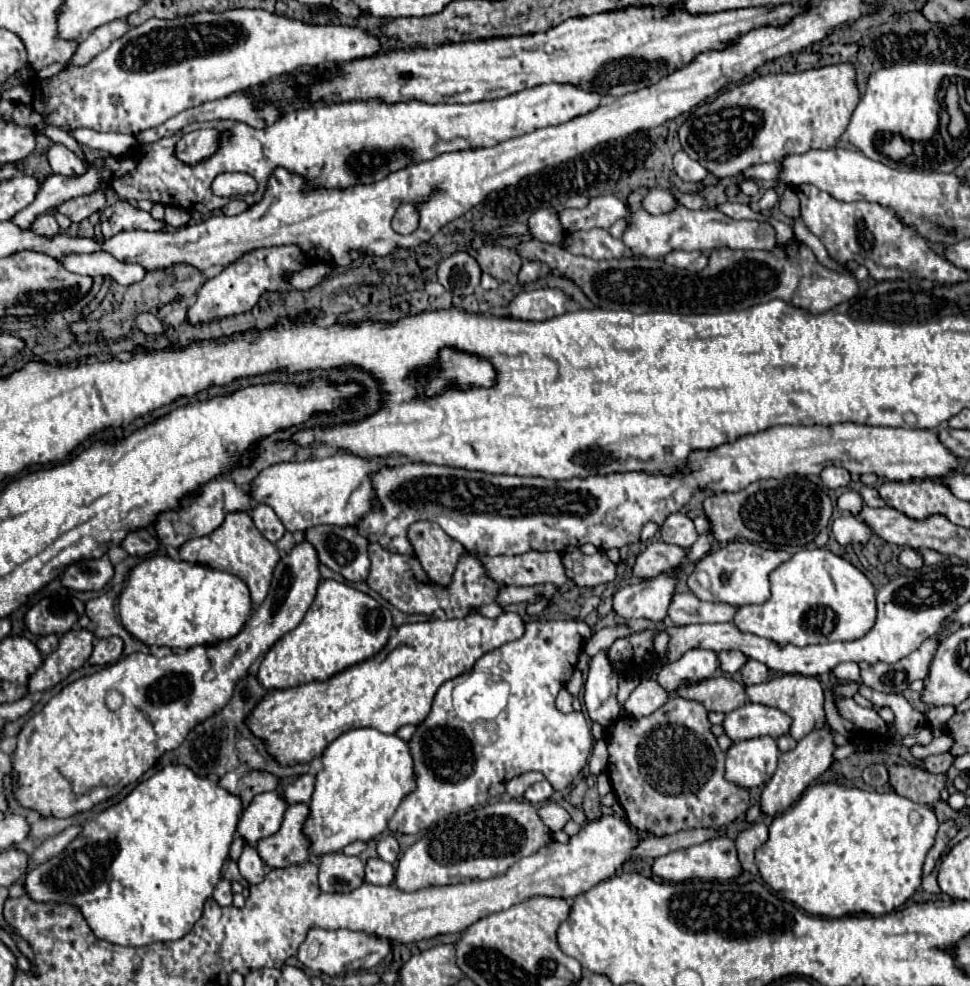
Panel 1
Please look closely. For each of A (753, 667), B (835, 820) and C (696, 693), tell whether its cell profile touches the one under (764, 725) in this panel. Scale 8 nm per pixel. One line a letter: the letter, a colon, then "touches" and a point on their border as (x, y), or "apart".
A: apart
B: apart
C: touches (737, 707)

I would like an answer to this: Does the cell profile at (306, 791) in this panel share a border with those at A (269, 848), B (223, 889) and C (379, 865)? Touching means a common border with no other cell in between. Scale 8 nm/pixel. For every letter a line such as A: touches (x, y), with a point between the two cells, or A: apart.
A: touches (298, 803)
B: apart
C: apart

